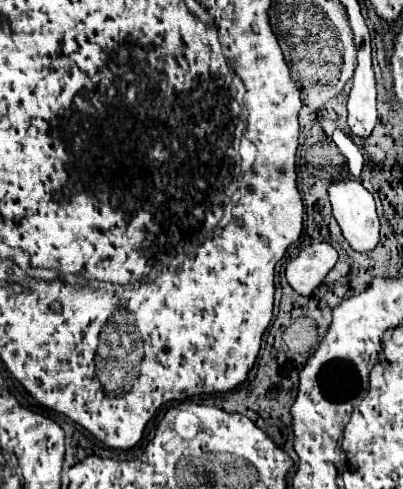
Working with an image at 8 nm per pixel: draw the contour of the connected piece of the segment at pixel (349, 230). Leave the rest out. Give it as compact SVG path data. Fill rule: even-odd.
M357 180L331 184L329 198L333 216L355 252L371 252L379 244L379 218L373 196Z

